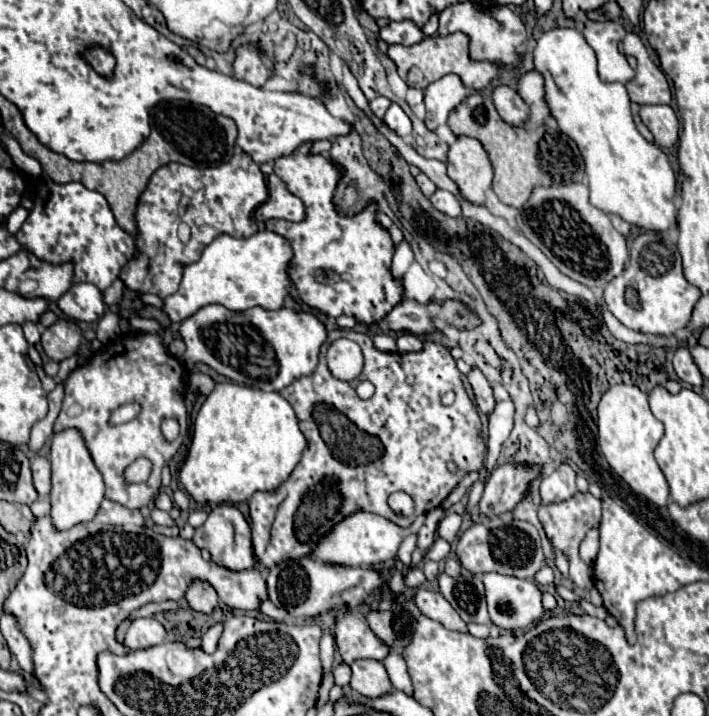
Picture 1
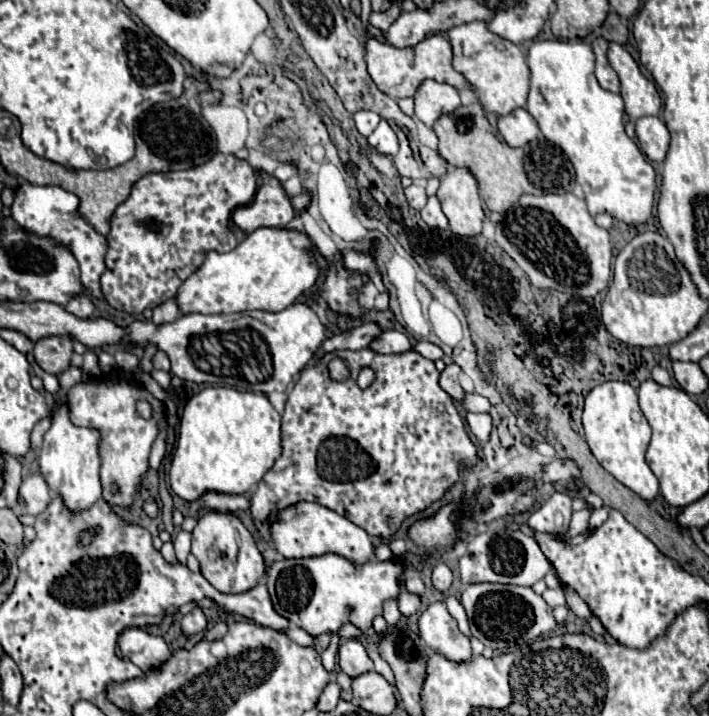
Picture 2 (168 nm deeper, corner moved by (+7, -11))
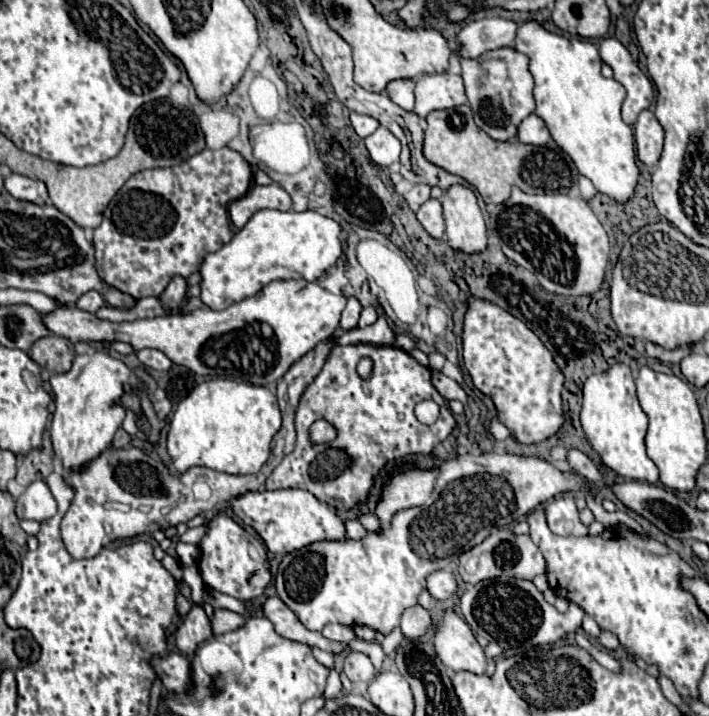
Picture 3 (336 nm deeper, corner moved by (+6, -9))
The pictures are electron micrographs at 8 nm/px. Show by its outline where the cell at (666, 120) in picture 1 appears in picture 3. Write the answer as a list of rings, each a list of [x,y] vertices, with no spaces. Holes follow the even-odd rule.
[[[642,111],[638,115],[638,121],[634,125],[634,137],[638,159],[648,167],[656,165],[664,145],[664,129],[652,111]]]

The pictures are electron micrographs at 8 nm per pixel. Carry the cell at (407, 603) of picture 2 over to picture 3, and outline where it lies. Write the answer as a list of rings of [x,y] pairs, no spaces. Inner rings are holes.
[[[414,605],[410,609],[406,609],[406,613],[402,615],[402,621],[400,621],[400,629],[406,637],[410,639],[418,639],[420,635],[426,633],[430,625],[430,617],[428,617],[428,611],[420,605]]]

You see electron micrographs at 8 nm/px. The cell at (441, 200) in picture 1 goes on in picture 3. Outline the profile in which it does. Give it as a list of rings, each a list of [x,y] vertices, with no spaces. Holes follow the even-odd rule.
[[[428,199],[416,213],[422,227],[436,239],[444,235],[444,217],[442,217],[442,205],[438,199]]]

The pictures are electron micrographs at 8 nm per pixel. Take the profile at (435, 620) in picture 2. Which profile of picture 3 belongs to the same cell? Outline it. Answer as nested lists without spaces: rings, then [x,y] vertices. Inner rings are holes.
[[[452,609],[442,613],[440,625],[434,631],[434,649],[442,663],[454,671],[470,671],[476,675],[486,673],[486,655],[482,647],[468,623]]]

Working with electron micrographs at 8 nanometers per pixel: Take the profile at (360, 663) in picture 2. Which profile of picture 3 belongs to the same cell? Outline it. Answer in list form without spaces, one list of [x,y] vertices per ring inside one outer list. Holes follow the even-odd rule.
[[[350,651],[344,659],[344,673],[352,683],[368,683],[376,675],[376,669],[364,653]]]

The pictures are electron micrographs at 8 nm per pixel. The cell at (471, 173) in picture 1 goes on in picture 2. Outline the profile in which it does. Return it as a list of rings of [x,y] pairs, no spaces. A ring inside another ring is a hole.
[[[455,169],[447,173],[441,179],[437,197],[455,235],[475,237],[481,233],[483,205],[477,193],[477,181],[469,171]]]

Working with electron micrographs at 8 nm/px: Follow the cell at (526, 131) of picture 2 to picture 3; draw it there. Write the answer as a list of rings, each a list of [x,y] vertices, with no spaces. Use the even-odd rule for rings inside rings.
[[[532,113],[530,117],[526,117],[526,121],[522,121],[522,125],[518,125],[516,139],[520,143],[530,143],[530,145],[546,145],[550,141],[550,133],[544,121],[536,113]]]

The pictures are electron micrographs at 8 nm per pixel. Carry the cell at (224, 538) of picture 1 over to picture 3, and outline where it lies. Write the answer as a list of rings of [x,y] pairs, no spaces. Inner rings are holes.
[[[216,515],[206,525],[206,535],[200,541],[200,575],[206,583],[206,587],[226,593],[230,597],[236,597],[240,601],[254,599],[264,593],[264,587],[270,583],[272,575],[268,569],[268,557],[266,549],[260,541],[250,537],[234,519],[228,515]],[[256,549],[256,557],[252,557],[252,551]]]

